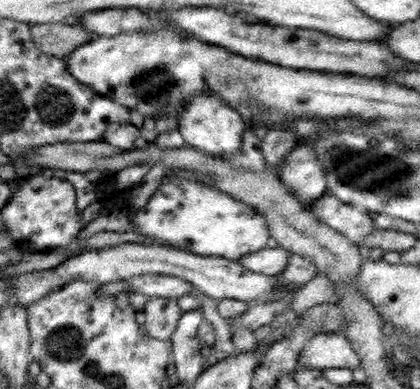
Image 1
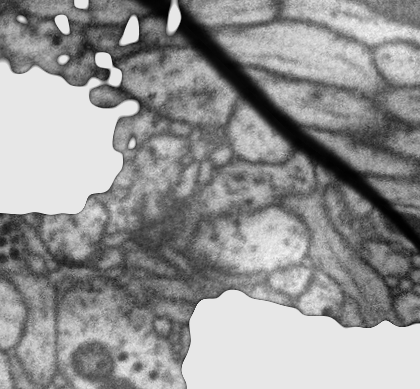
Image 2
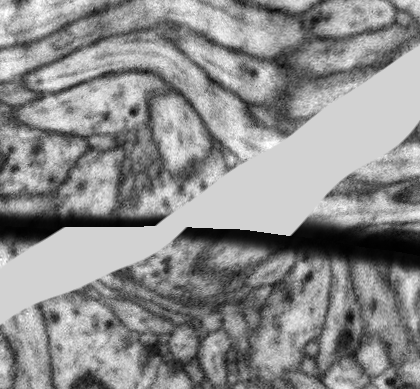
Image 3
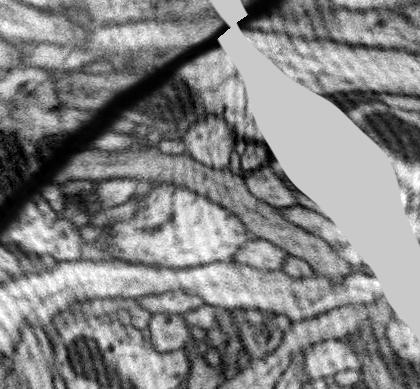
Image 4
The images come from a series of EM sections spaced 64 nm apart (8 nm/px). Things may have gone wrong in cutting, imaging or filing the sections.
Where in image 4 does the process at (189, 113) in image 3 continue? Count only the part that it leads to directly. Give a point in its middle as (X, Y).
(213, 145)

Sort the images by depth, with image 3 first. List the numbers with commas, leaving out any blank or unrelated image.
3, 2, 1, 4

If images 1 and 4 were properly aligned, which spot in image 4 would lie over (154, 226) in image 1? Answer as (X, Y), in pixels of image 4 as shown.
(141, 245)

